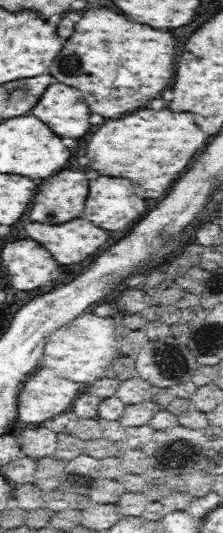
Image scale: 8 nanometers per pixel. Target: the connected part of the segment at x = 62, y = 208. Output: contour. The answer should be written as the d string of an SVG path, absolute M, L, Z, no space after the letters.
M61 171L45 179L31 205L35 207L29 211L31 221L59 225L79 217L85 207L87 183L83 171Z

